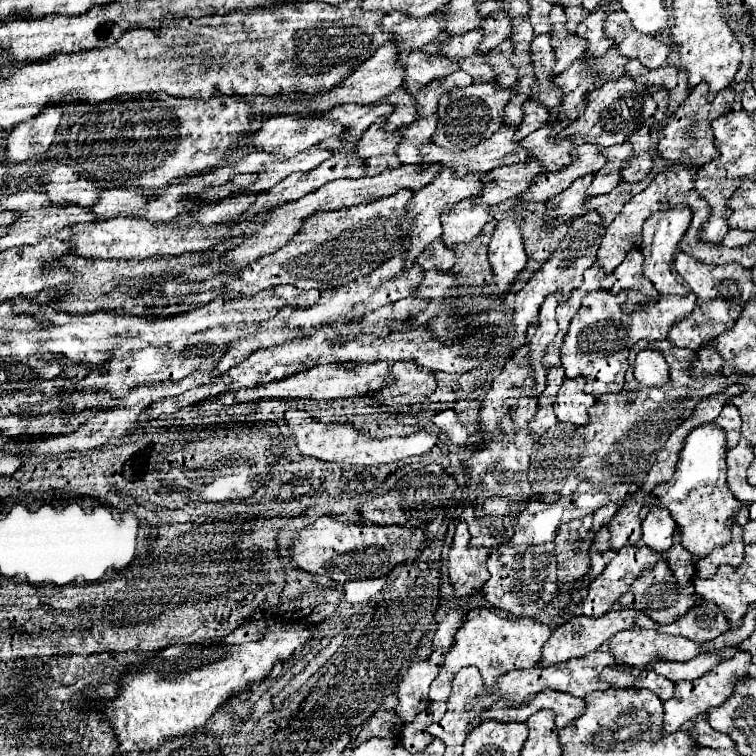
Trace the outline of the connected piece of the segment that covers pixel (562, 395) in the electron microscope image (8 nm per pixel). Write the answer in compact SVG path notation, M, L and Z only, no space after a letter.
M583 377L563 381L557 401L555 401L555 415L559 421L573 423L573 425L587 425L589 423L587 409L595 403L595 397L587 395L583 391L583 387L585 387Z

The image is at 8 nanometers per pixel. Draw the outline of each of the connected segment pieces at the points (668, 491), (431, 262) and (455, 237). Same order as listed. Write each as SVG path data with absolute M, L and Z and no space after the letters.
M709 423L693 429L679 451L679 463L673 479L653 491L653 503L671 513L681 529L681 543L697 559L707 557L715 547L723 547L731 541L729 519L733 519L737 525L745 525L749 521L749 509L733 497L725 483L725 453L727 443L721 427Z
M435 243L427 245L427 249L415 259L415 263L427 271L427 269L435 269L435 271L449 271L455 263L455 255L451 249L447 249L443 243Z
M463 199L455 207L451 207L451 211L443 213L441 241L447 247L455 243L467 243L483 229L487 219L489 219L487 205L475 205L469 199Z

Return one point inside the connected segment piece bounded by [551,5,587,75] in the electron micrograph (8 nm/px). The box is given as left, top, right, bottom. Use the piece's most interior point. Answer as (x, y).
(568, 47)

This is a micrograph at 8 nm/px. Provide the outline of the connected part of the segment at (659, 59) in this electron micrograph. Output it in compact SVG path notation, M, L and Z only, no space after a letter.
M613 11L605 17L605 35L613 39L619 55L627 59L639 59L643 67L657 69L671 53L669 45L663 45L653 35L639 33L625 11Z

